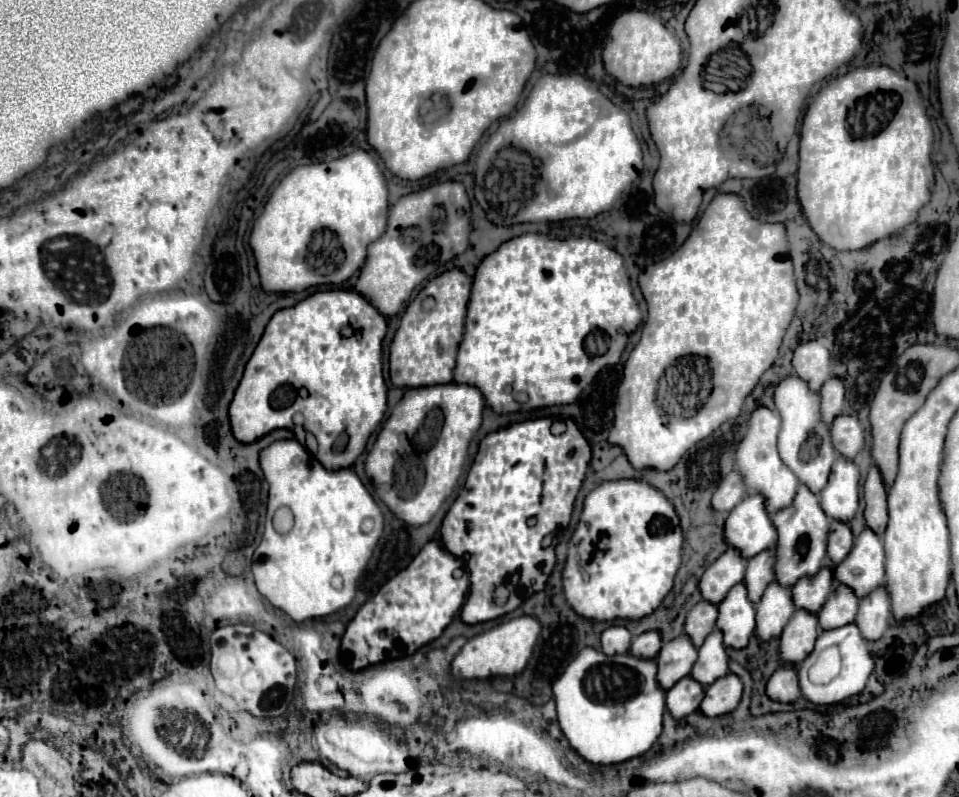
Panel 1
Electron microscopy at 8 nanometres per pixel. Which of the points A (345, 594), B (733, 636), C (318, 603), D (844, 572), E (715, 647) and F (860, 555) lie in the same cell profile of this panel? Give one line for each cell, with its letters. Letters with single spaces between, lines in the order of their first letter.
A C
B
D F
E

